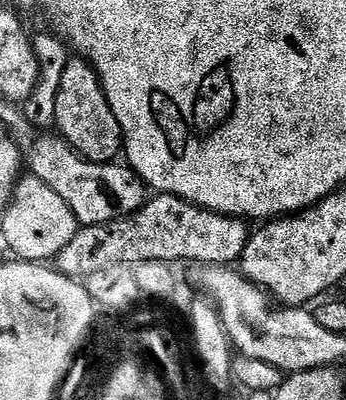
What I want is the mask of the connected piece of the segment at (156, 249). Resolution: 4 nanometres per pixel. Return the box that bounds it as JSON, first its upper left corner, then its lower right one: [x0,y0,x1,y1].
[54,194,250,279]

